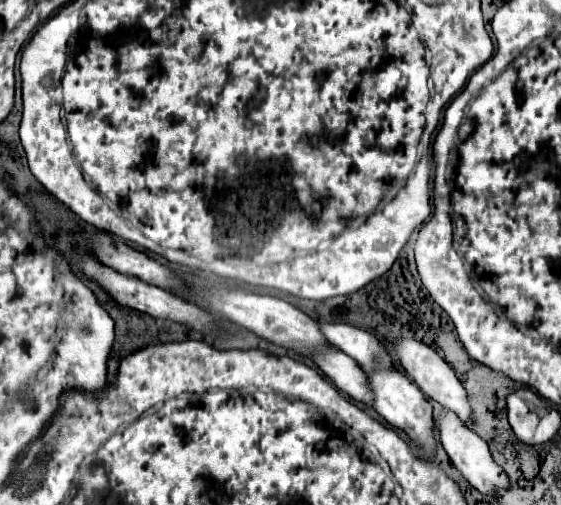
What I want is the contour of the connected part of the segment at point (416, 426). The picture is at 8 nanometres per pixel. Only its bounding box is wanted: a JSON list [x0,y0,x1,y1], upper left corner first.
[370,369,436,453]

